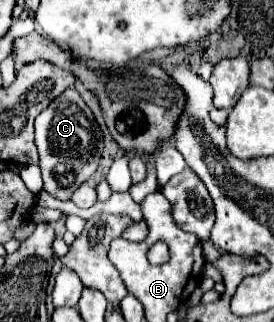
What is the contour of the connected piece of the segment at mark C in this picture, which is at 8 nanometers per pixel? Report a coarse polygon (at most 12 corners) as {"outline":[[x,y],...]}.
{"outline":[[68,87],[36,117],[44,191],[92,177],[102,131]]}

